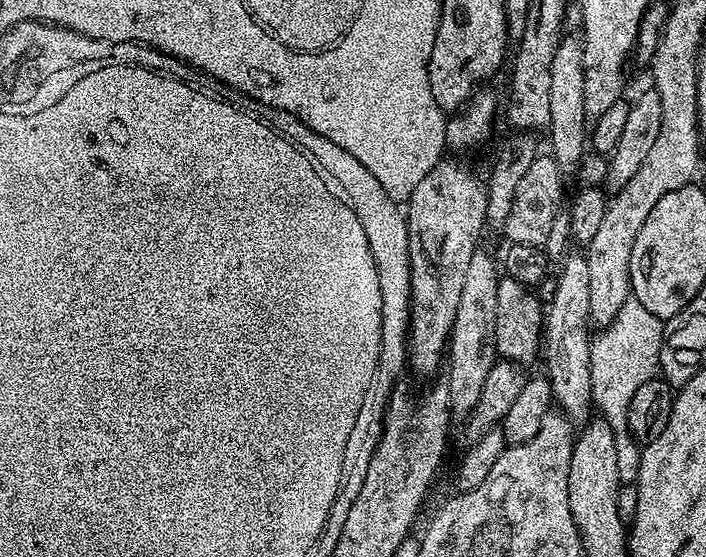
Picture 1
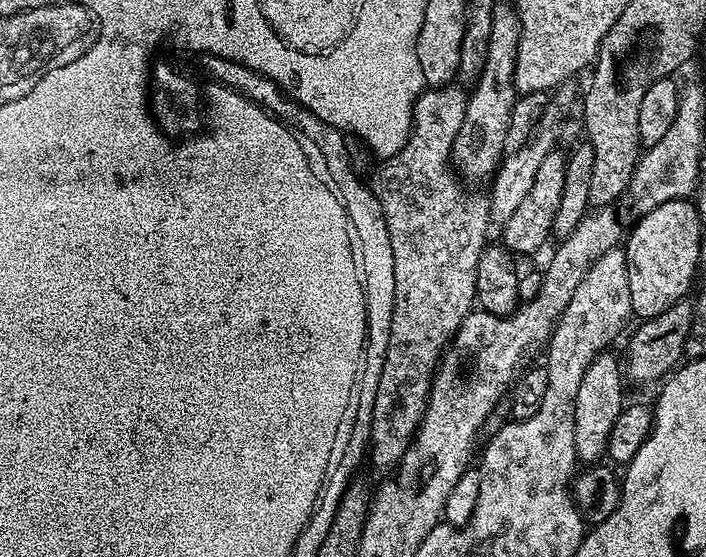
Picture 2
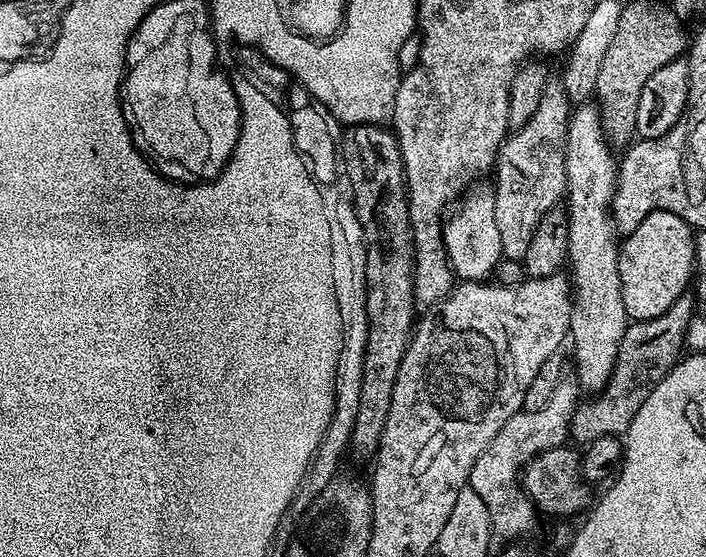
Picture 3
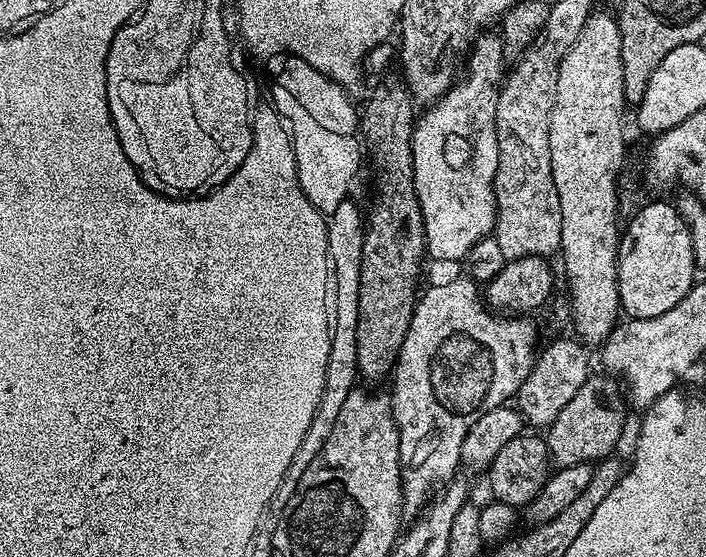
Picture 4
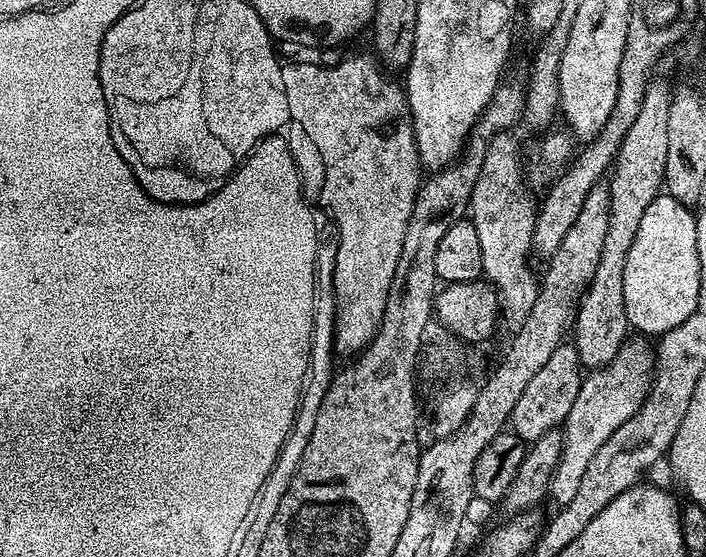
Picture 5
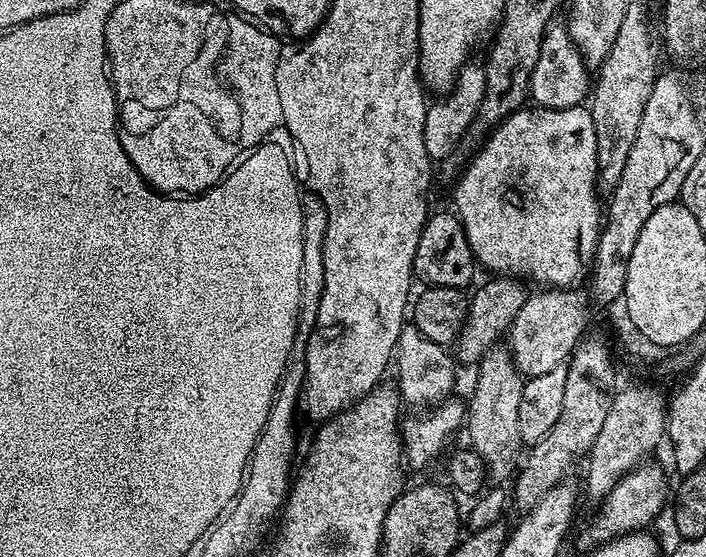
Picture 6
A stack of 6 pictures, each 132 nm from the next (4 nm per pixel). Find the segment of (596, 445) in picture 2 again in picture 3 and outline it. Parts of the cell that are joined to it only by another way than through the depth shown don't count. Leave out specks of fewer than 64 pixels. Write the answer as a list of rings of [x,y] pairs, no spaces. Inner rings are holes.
[[[585,102],[568,117],[568,133],[564,147],[564,183],[566,185],[566,211],[570,238],[568,239],[567,263],[572,264],[570,283],[572,285],[572,317],[570,318],[570,344],[572,340],[572,356],[576,359],[574,379],[581,389],[588,394],[600,393],[614,373],[615,359],[618,358],[619,343],[629,326],[626,306],[622,306],[622,282],[618,270],[618,233],[612,223],[612,199],[616,193],[616,173],[618,160],[614,155],[613,145],[604,134],[600,125],[600,110],[595,103]]]

